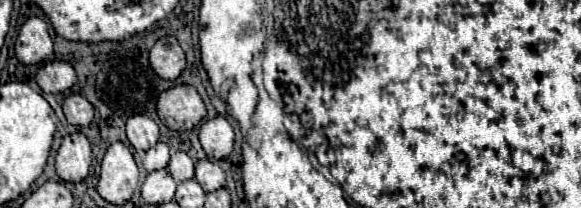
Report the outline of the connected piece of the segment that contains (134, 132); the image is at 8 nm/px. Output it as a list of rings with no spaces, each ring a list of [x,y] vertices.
[[[132,116],[126,122],[126,136],[138,154],[146,152],[160,138],[160,130],[156,122],[148,116]]]

